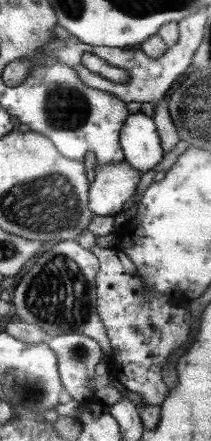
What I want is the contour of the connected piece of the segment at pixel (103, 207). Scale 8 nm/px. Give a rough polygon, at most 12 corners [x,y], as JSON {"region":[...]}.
{"region":[[125,161],[91,168],[91,209],[116,216],[140,171]]}

